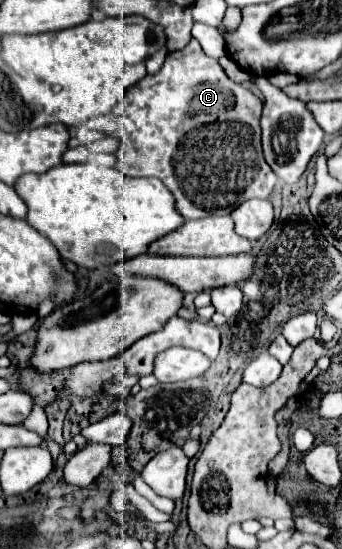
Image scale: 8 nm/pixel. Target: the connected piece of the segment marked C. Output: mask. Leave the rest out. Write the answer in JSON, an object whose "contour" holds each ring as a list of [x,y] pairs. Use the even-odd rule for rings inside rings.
{"contour":[[[191,38],[183,50],[167,54],[163,68],[157,74],[145,76],[137,86],[129,88],[125,98],[115,104],[109,118],[91,118],[85,126],[103,130],[121,140],[117,150],[117,170],[121,174],[133,178],[159,178],[171,190],[175,208],[183,218],[207,218],[215,214],[231,214],[231,210],[245,200],[267,198],[271,194],[277,176],[271,166],[267,166],[261,152],[261,110],[263,100],[241,84],[231,82],[219,62],[209,58],[201,44]],[[181,142],[193,144],[193,158],[183,158],[179,150]]]}

